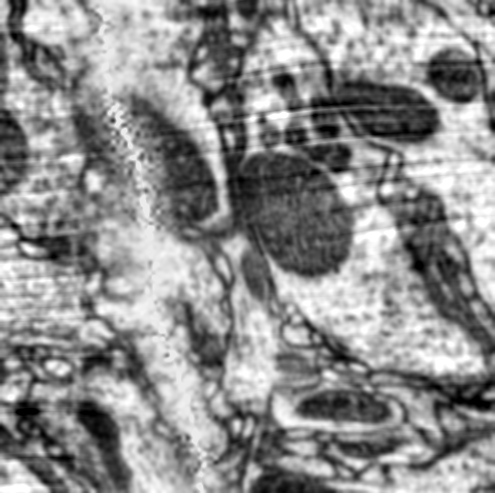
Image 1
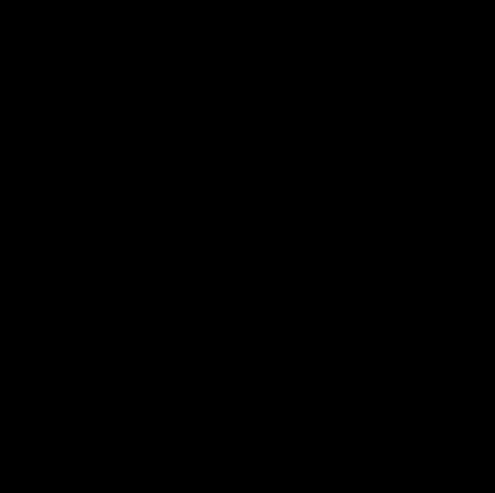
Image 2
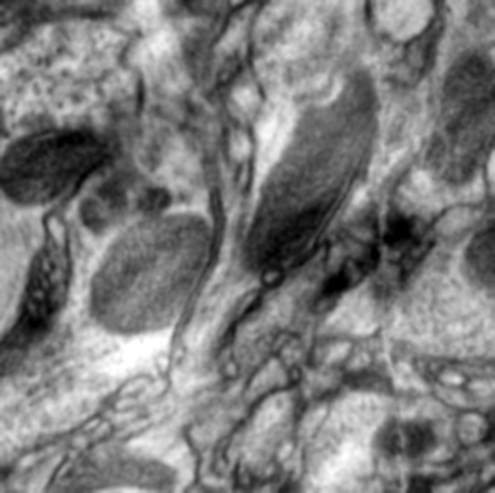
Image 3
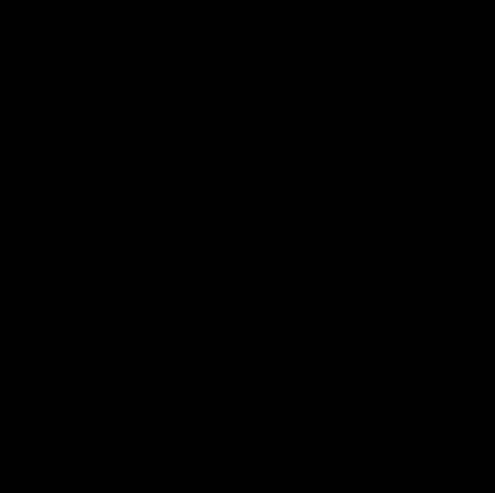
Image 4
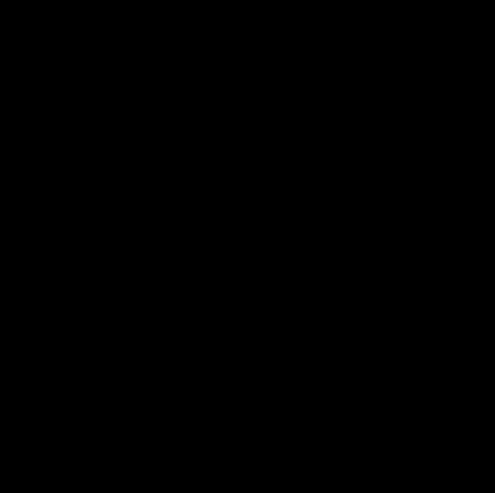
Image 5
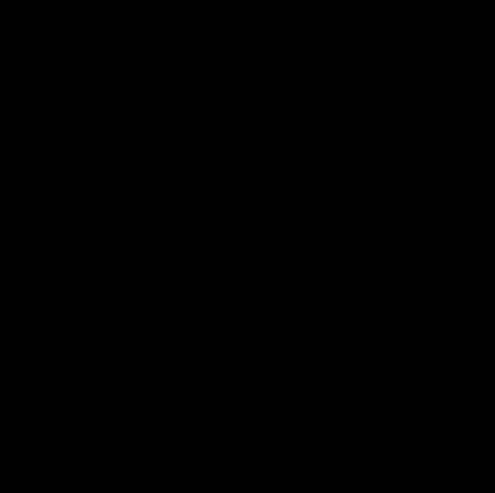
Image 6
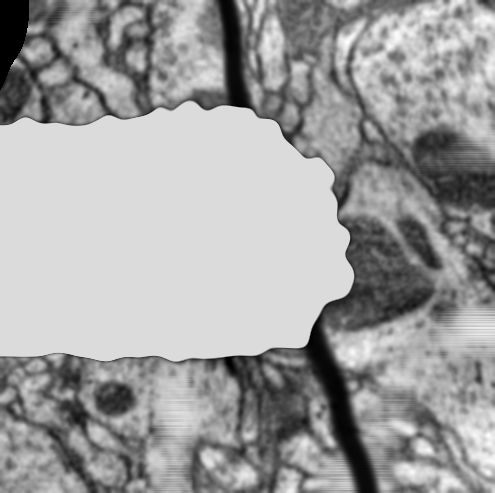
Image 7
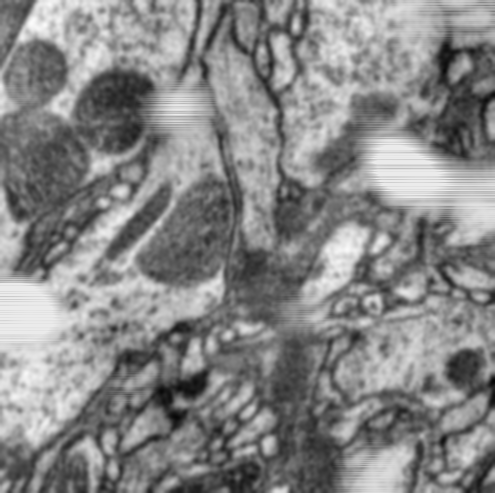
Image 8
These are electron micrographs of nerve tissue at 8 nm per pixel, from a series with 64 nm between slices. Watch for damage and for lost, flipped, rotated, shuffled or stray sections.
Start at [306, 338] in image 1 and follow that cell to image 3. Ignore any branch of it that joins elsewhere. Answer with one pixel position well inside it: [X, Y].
[154, 390]

